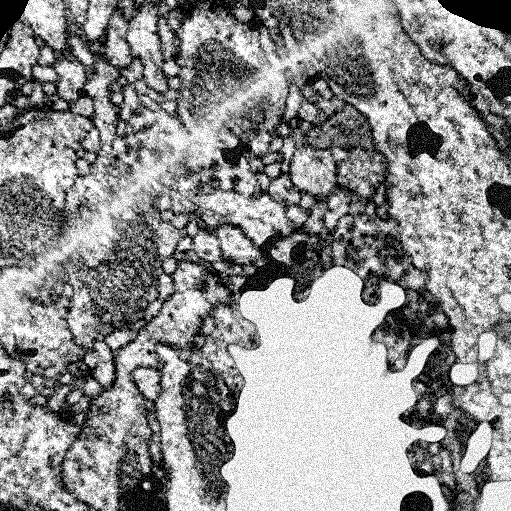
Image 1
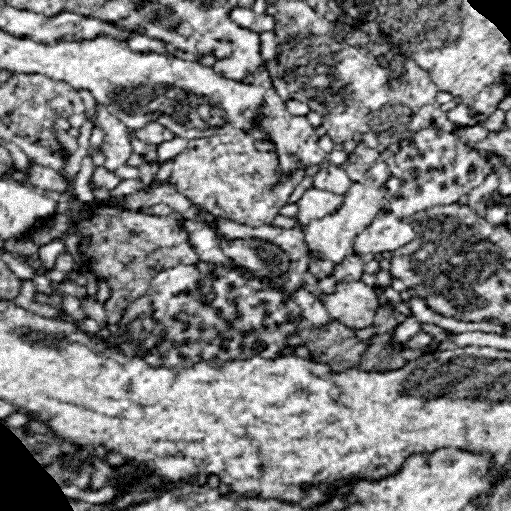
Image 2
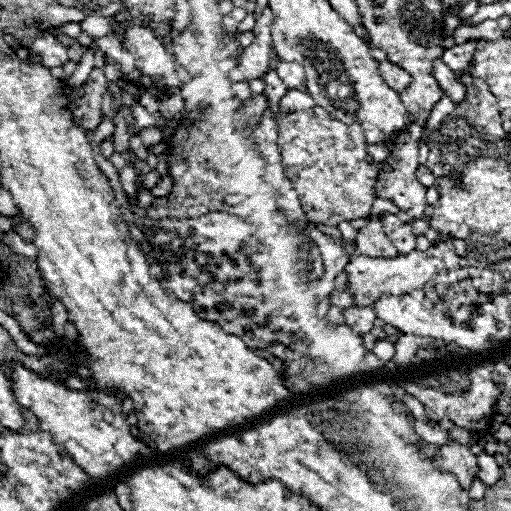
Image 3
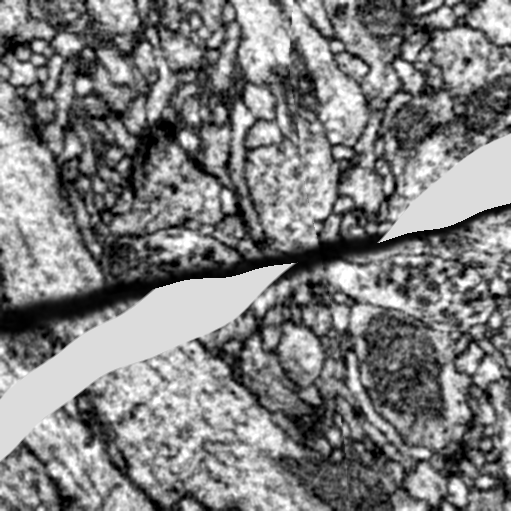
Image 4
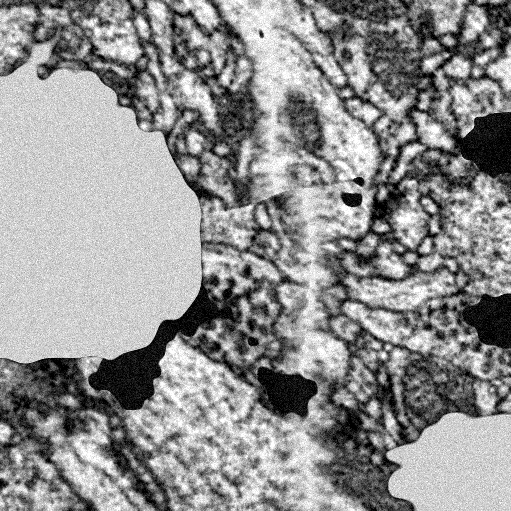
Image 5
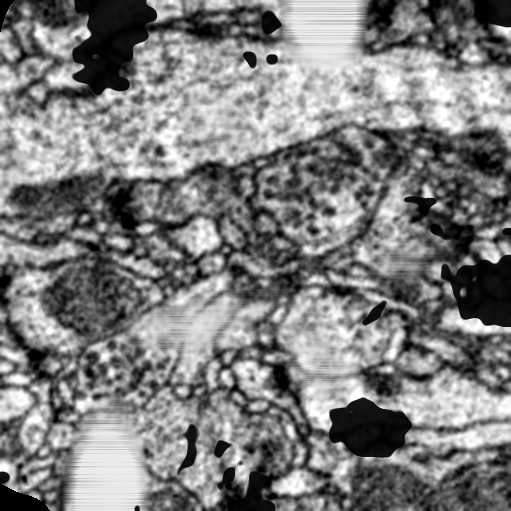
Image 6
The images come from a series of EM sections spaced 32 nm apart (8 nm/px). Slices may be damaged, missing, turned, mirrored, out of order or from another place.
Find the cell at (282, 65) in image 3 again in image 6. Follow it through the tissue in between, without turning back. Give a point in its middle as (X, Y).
(415, 362)

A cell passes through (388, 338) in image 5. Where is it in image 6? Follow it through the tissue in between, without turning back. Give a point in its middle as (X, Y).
(125, 371)

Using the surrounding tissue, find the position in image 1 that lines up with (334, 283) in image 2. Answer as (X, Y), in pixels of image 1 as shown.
(302, 201)

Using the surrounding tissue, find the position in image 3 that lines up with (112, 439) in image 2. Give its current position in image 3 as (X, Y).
(75, 311)

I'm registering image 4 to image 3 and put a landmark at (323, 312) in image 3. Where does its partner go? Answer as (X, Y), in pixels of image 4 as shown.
(286, 315)

